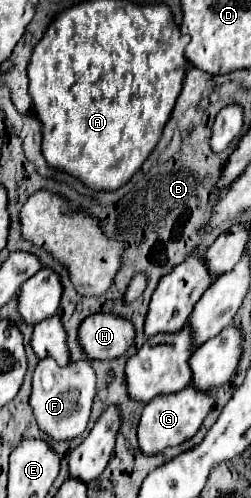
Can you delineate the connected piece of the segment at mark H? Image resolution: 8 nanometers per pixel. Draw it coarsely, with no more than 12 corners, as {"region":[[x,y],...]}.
{"region":[[94,314],[78,328],[88,358],[112,360],[134,340],[130,320]]}

